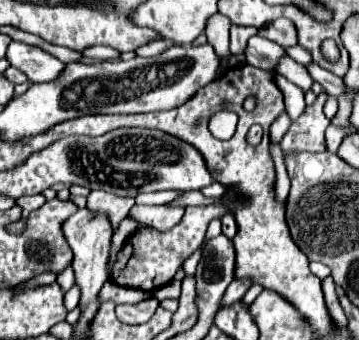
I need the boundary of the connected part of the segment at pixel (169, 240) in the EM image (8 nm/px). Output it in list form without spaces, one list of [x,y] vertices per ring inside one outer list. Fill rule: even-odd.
[[[221,201],[207,207],[187,207],[183,219],[169,231],[157,231],[157,229],[135,231],[135,235],[131,235],[125,241],[125,245],[117,251],[115,265],[111,267],[111,281],[121,287],[133,287],[145,291],[153,291],[159,285],[165,285],[165,281],[171,281],[175,273],[183,267],[183,263],[201,247],[209,221],[213,217],[223,217],[227,211],[229,211],[227,205],[223,205]]]

